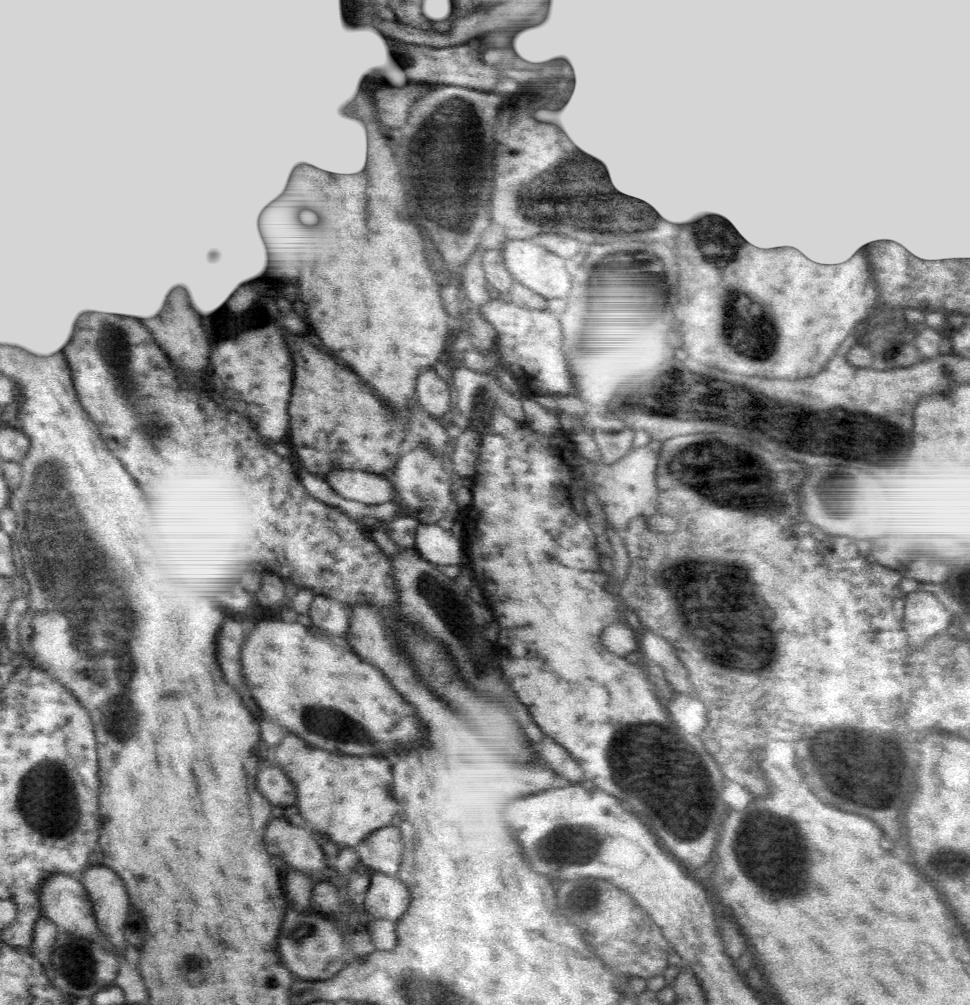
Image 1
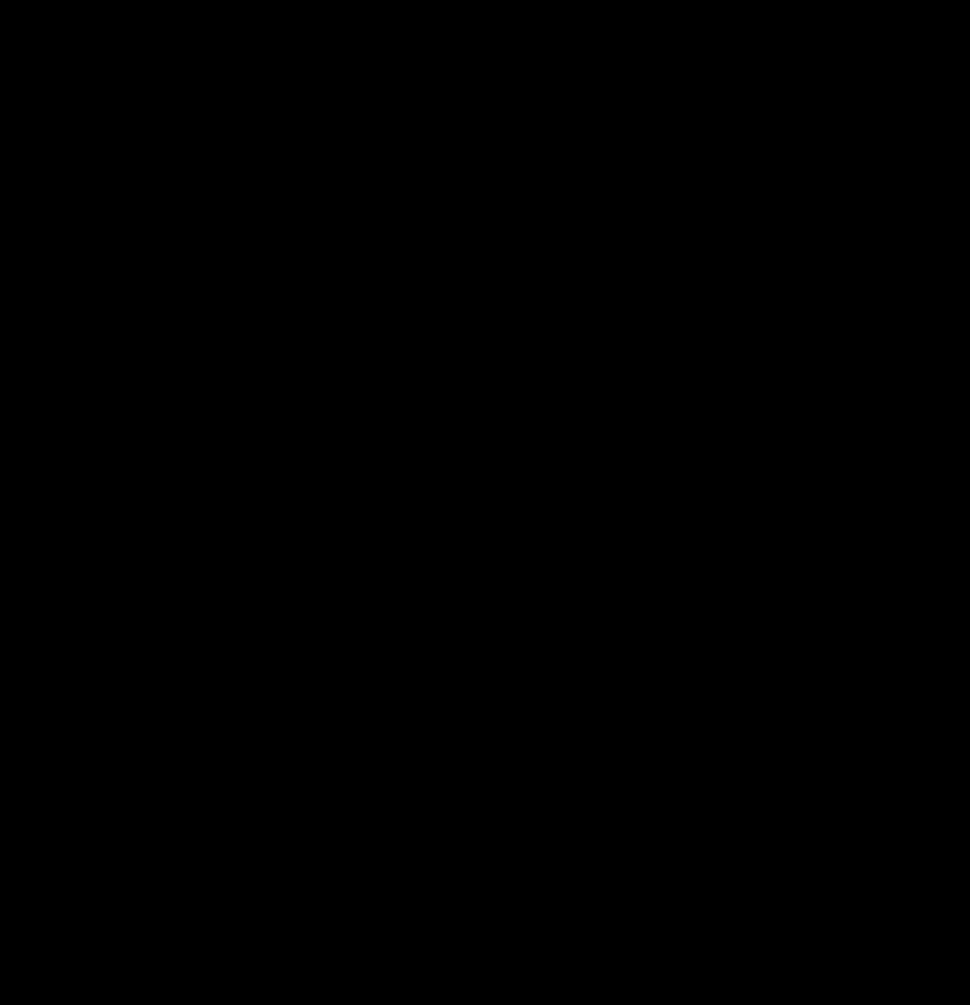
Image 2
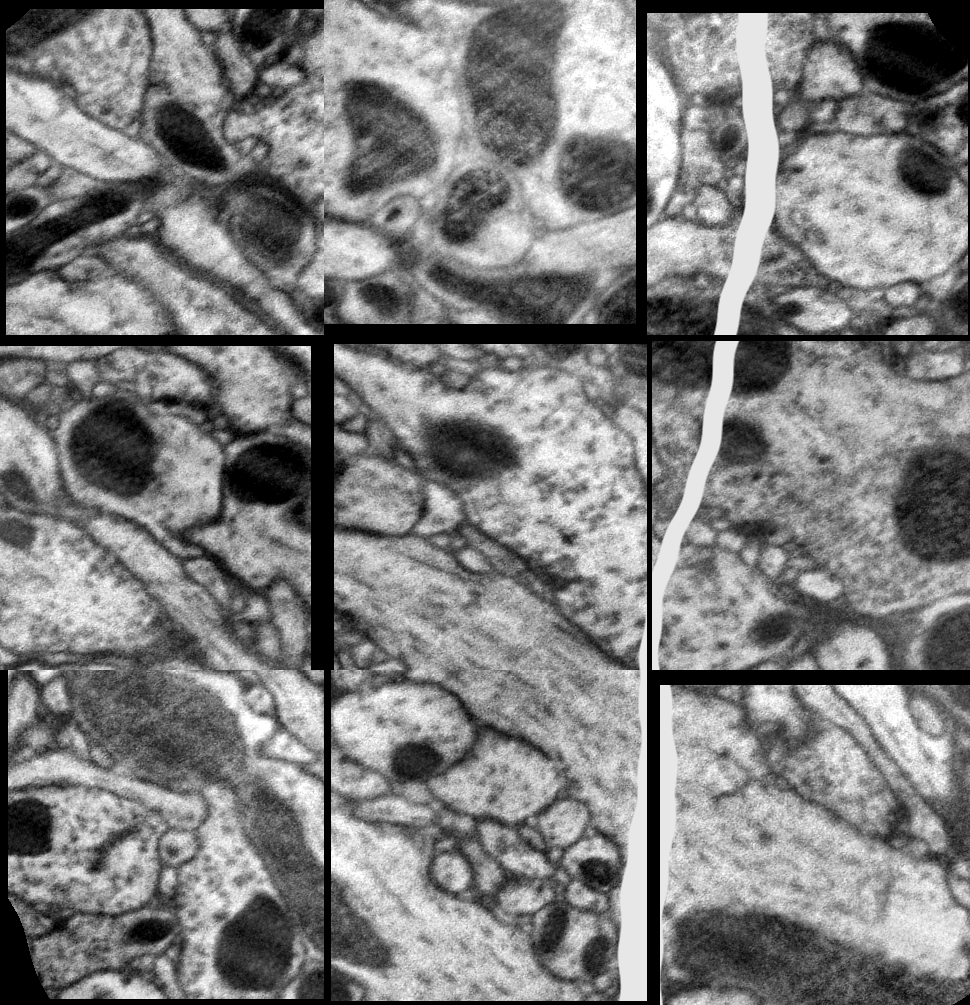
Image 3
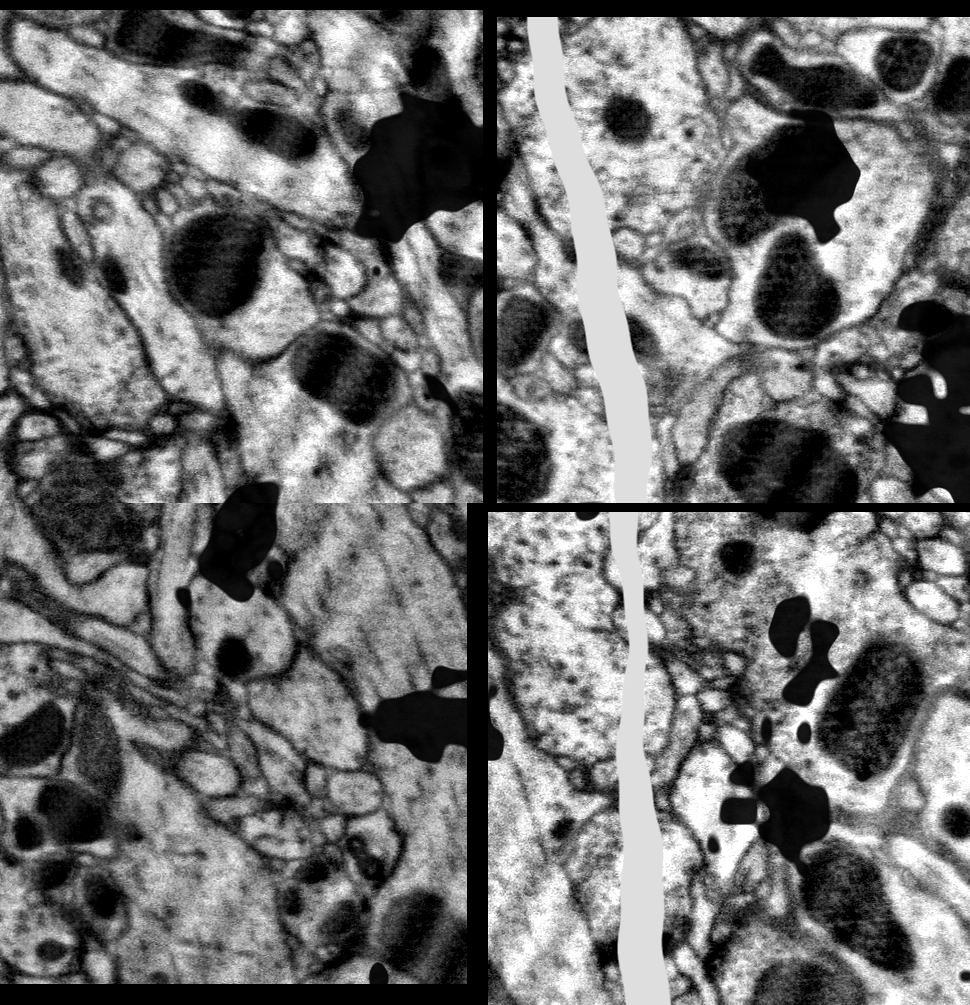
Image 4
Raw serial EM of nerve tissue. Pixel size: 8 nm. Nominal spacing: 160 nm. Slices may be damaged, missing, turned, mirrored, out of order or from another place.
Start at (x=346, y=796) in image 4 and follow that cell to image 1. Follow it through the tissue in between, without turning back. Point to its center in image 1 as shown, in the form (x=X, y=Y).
(x=382, y=852)

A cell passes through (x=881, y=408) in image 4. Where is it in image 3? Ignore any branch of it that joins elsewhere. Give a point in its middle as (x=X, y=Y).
(x=713, y=207)

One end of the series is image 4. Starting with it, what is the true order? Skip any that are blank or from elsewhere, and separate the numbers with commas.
4, 3, 1

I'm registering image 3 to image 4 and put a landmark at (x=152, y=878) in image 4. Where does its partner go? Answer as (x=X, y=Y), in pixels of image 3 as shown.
(x=428, y=990)

